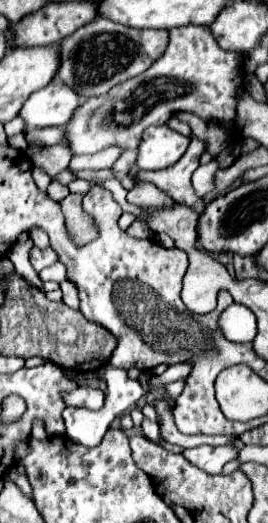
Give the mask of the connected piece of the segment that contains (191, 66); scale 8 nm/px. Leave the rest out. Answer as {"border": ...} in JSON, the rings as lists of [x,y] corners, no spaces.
{"border":[[[207,26],[171,28],[167,50],[143,74],[133,76],[133,78],[113,86],[113,90],[109,94],[89,98],[85,104],[81,104],[77,108],[77,112],[73,114],[73,120],[69,120],[69,124],[63,126],[65,142],[73,156],[95,154],[109,146],[119,146],[123,150],[137,148],[145,128],[165,124],[171,114],[181,112],[181,110],[193,112],[203,120],[215,120],[215,122],[225,124],[227,128],[235,128],[235,106],[237,106],[237,98],[239,98],[241,86],[243,86],[243,76],[241,76],[239,66],[241,66],[241,54],[221,50]]]}

